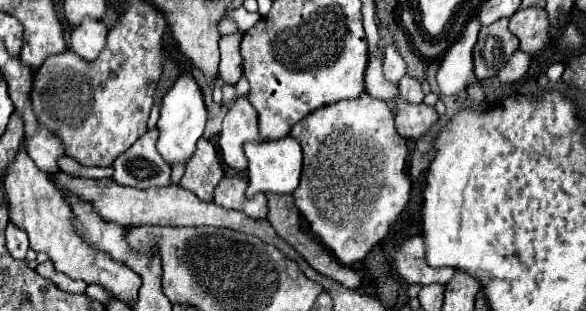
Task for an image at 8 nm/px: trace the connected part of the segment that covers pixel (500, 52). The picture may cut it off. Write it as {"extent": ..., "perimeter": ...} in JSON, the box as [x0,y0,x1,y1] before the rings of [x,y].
{"extent":[473,18,519,80],"perimeter":[[[501,18],[499,22],[479,30],[479,40],[473,50],[475,76],[479,80],[495,78],[511,54],[519,48],[519,40],[509,32],[507,22],[507,18]]]}

